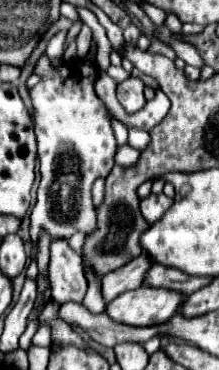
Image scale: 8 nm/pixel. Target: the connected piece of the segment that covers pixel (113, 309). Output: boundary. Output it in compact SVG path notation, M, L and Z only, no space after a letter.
M141 286L109 302L107 314L113 320L131 326L157 326L167 322L175 312L179 312L183 300L185 300L183 292Z

